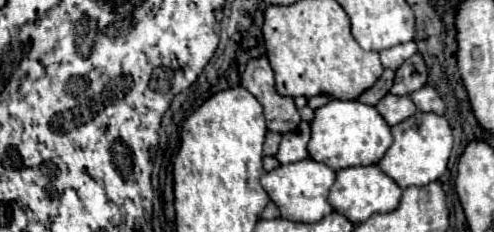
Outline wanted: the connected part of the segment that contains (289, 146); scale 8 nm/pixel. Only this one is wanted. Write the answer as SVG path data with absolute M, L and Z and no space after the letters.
M301 121L295 131L289 131L283 135L279 153L275 157L279 159L279 163L295 163L295 161L307 159L309 157L309 151L307 151L309 139L311 139L309 123Z

